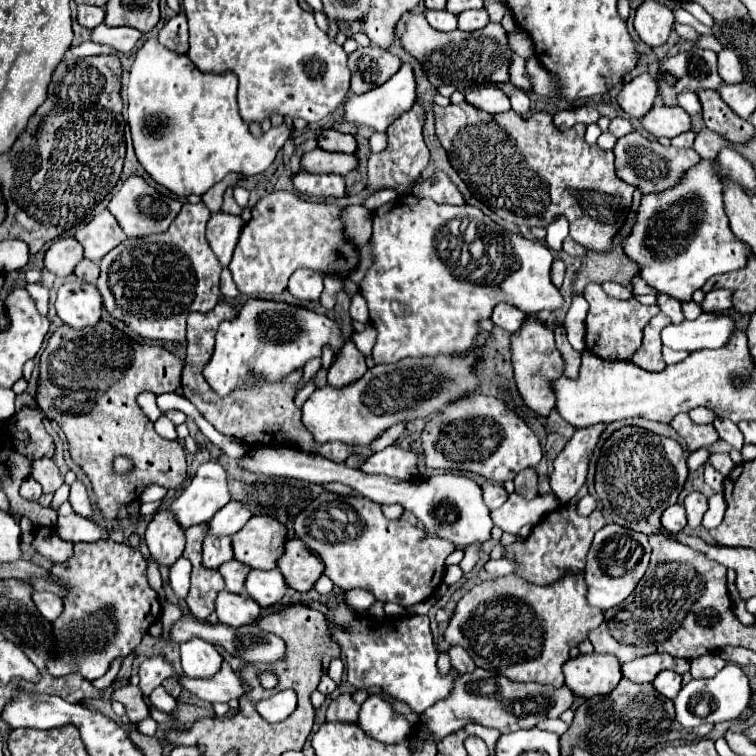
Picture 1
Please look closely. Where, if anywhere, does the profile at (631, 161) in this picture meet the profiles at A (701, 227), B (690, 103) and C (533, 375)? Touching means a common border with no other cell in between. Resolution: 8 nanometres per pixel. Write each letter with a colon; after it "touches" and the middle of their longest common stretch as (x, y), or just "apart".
A: touches (676, 183)
B: apart
C: apart

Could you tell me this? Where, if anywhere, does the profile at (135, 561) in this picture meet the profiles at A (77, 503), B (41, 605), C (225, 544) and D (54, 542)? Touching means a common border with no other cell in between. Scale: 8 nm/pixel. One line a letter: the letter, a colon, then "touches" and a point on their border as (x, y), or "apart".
A: apart
B: touches (61, 612)
C: apart
D: touches (67, 558)

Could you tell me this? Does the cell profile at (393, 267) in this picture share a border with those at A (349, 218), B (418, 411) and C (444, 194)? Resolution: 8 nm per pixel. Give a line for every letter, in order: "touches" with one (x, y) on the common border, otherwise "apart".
A: touches (371, 226)
B: touches (425, 355)
C: touches (437, 202)

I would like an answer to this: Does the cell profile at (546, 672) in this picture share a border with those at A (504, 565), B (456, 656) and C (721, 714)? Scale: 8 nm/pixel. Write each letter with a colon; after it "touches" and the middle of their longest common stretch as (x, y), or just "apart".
A: touches (500, 576)
B: touches (466, 652)
C: apart

